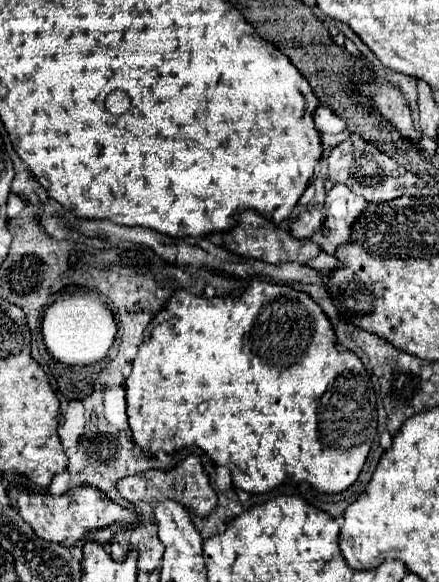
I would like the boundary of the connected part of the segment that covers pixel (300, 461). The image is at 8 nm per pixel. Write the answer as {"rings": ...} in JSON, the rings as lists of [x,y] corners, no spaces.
{"rings":[[[255,280],[247,290],[245,296],[233,298],[203,298],[193,296],[185,290],[179,290],[173,294],[173,298],[167,302],[167,306],[153,318],[149,328],[145,330],[145,340],[139,348],[137,358],[133,360],[133,370],[129,378],[125,380],[127,390],[127,416],[129,416],[129,428],[133,432],[133,442],[149,452],[157,454],[159,450],[171,454],[187,446],[199,446],[201,450],[207,450],[207,454],[213,458],[215,464],[227,466],[233,474],[233,484],[241,490],[263,494],[279,484],[285,482],[285,478],[291,478],[295,482],[307,482],[315,490],[325,494],[337,494],[347,490],[357,478],[359,472],[367,460],[367,454],[371,450],[373,438],[377,434],[377,406],[375,406],[375,392],[371,378],[363,366],[363,362],[353,352],[341,352],[337,350],[335,332],[323,310],[303,292],[281,286],[281,284],[269,284]]]}

